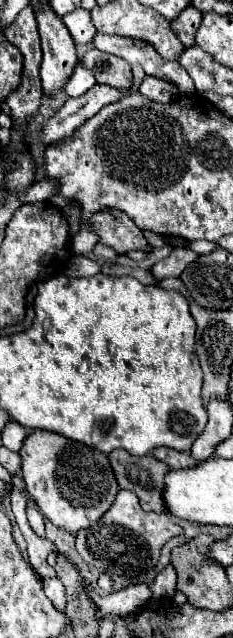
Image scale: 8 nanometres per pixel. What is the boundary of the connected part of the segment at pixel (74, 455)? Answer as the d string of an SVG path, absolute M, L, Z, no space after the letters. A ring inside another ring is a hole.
M34 430L28 434L28 440L24 440L20 456L26 490L36 500L38 510L58 528L76 534L92 526L114 504L118 484L104 452L54 432Z

